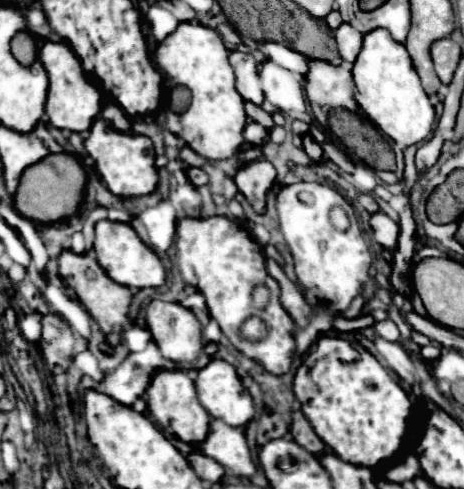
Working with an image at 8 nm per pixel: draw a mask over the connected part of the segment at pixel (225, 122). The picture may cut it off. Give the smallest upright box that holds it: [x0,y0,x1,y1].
[155,21,245,159]

